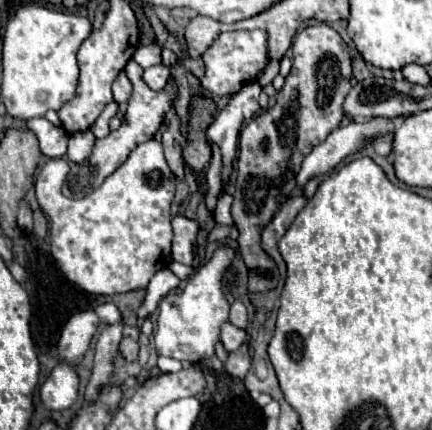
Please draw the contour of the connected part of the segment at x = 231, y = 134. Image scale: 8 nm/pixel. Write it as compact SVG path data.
M248 83L240 93L232 95L228 105L218 113L214 123L208 127L208 139L220 147L222 153L222 185L228 185L232 175L232 161L236 157L238 133L244 123L248 123L258 111L258 97L262 87L258 83Z

